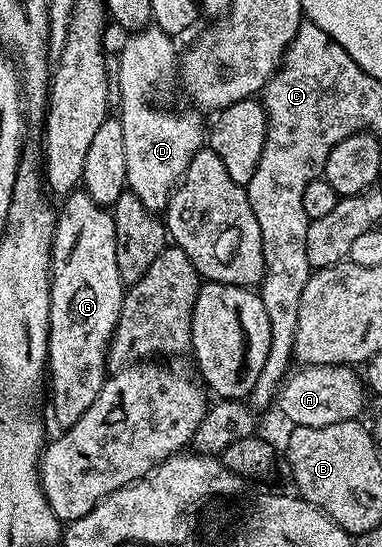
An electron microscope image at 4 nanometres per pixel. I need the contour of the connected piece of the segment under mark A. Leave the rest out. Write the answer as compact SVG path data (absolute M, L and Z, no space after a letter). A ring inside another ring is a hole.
M309 365L302 366L298 370L288 374L278 390L277 407L280 407L289 421L288 424L295 427L327 427L334 423L356 420L361 415L359 413L363 407L365 387L362 378L355 375L354 368L343 365Z

